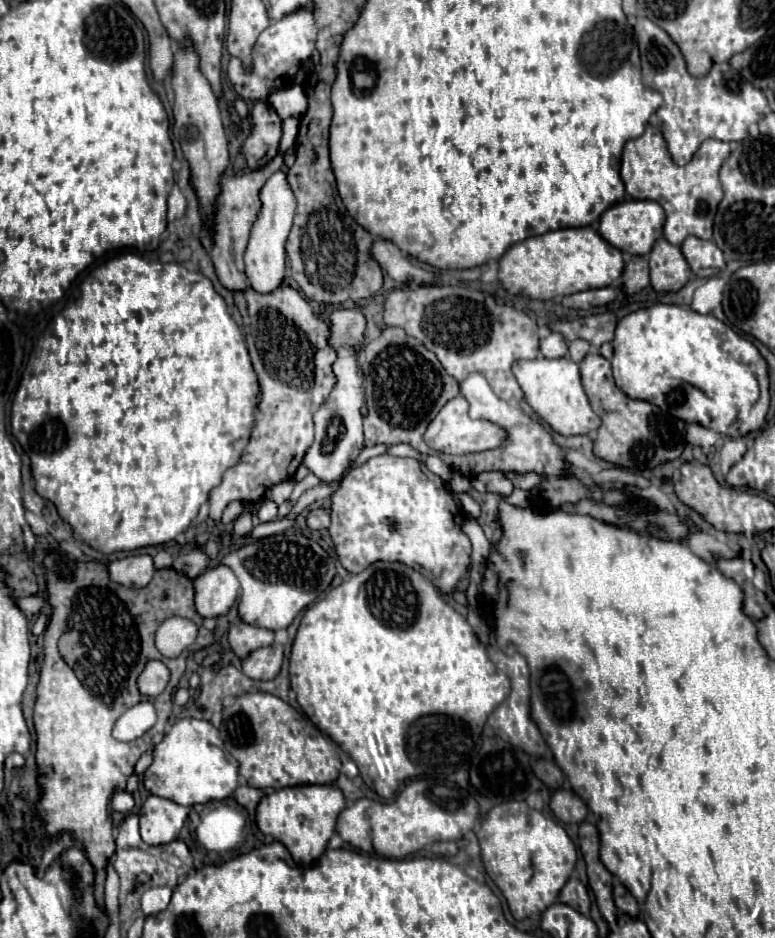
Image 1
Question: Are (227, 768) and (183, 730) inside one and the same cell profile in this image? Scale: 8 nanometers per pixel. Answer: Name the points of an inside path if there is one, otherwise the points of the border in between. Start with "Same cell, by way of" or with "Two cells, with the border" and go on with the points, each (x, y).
Same cell, by way of (220, 776)

